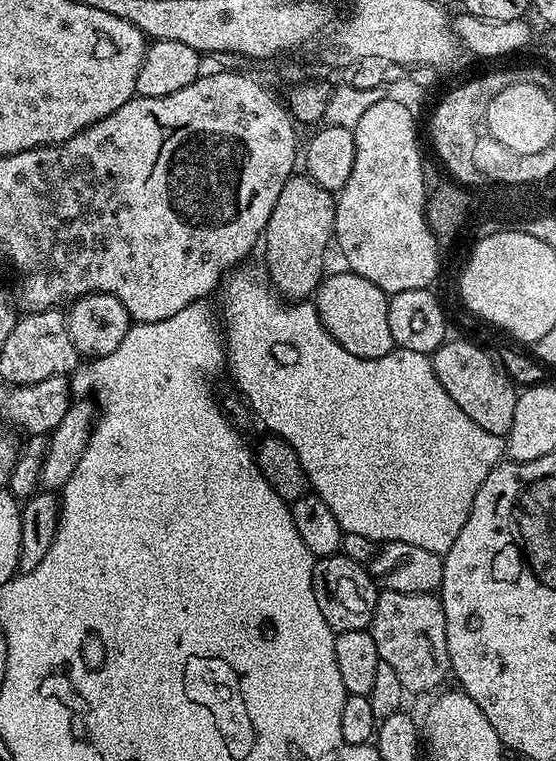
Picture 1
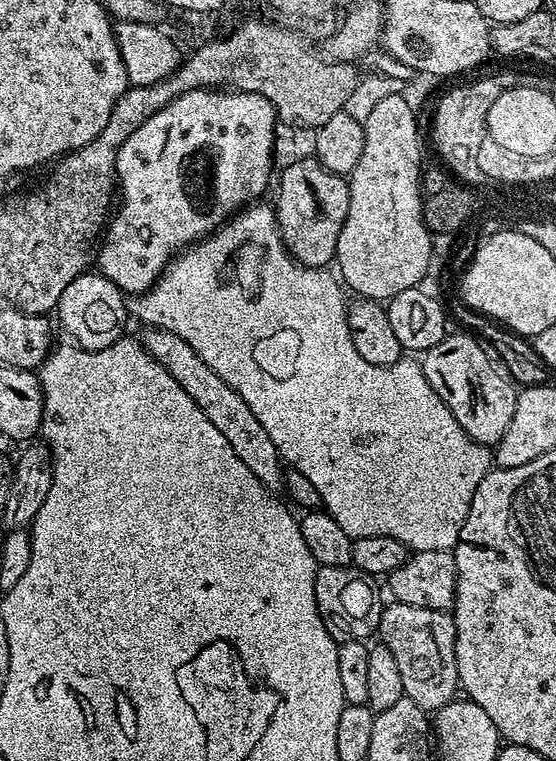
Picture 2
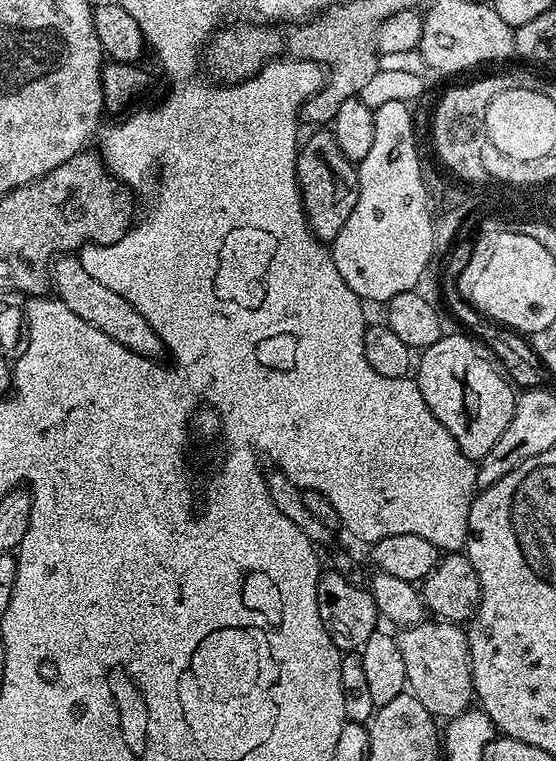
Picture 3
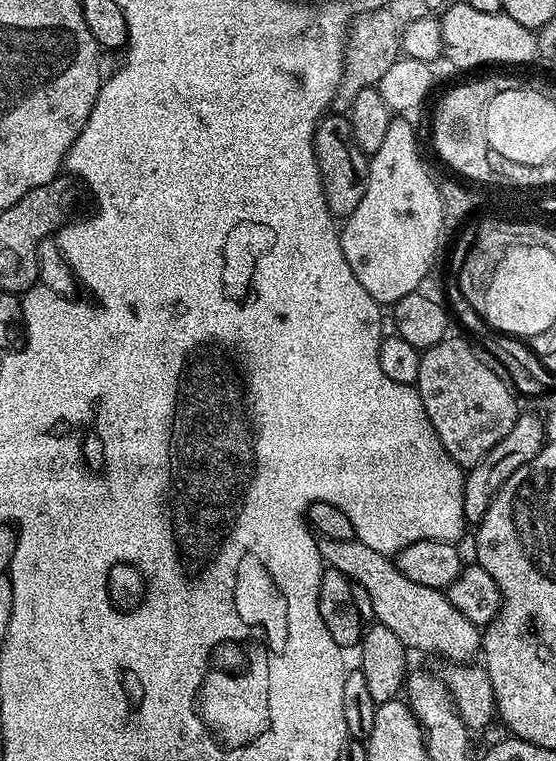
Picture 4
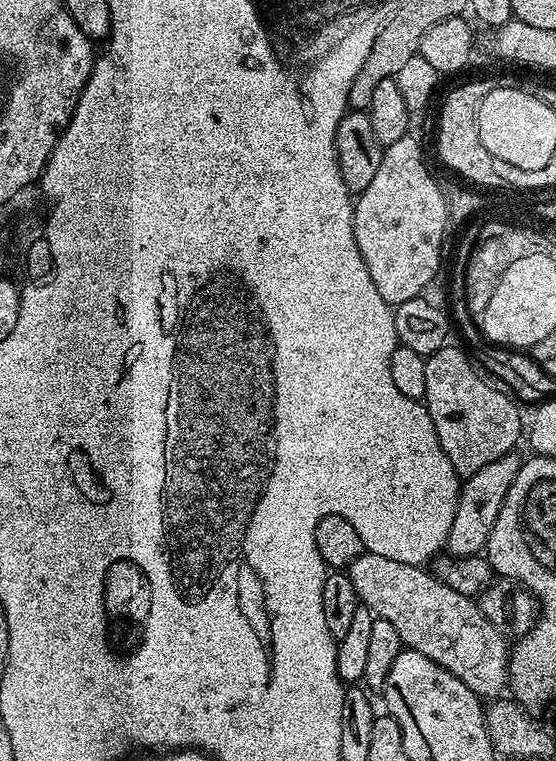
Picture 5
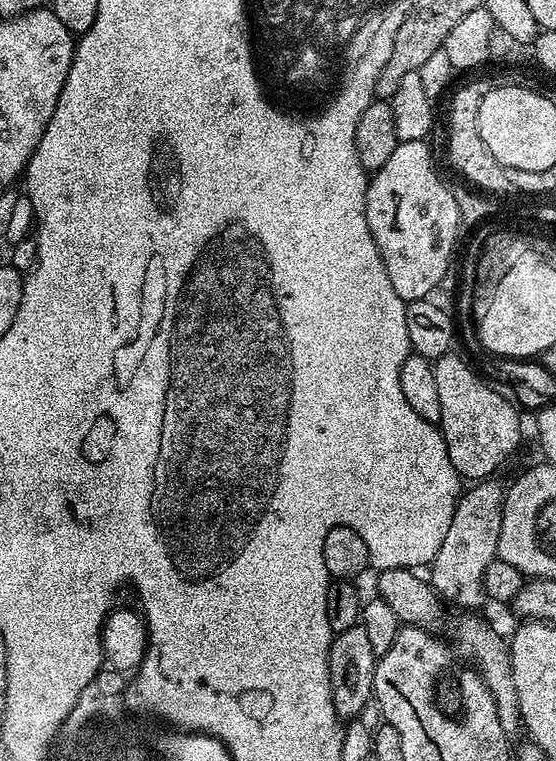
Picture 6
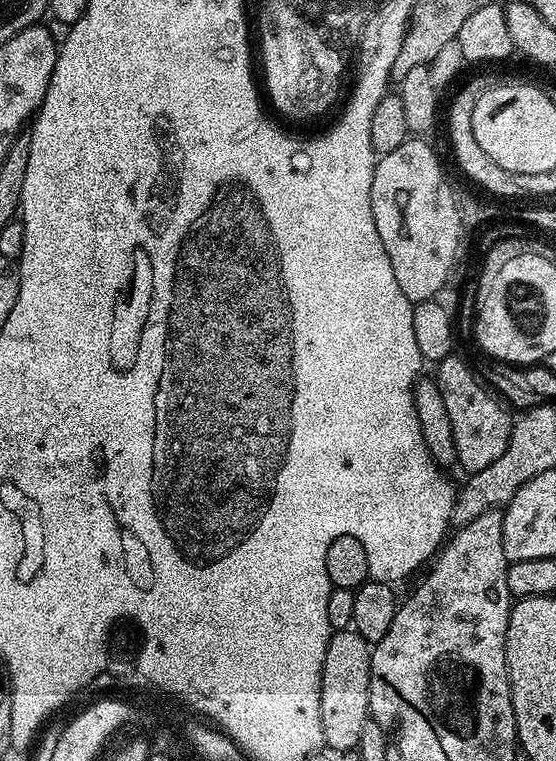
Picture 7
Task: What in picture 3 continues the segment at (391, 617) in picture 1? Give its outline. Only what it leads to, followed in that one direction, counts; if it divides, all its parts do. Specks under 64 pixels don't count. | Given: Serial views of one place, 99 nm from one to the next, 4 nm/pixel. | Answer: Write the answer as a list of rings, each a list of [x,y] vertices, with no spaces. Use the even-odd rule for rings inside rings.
[[[428,618],[418,624],[401,627],[396,641],[398,650],[402,650],[402,663],[406,666],[407,691],[415,695],[432,716],[447,722],[473,707],[468,633],[461,625]]]

